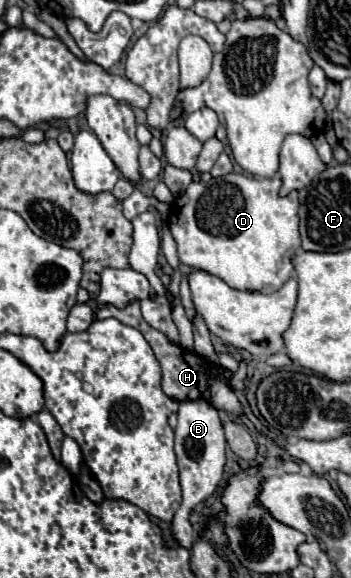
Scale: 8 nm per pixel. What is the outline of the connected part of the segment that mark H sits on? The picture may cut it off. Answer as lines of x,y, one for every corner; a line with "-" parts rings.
132,302
132,304
126,306
124,310
120,310
120,308
112,306
112,304
100,304
100,306
98,306
98,318
100,318
100,320
102,320
102,318
116,318
116,320
120,320
122,324
132,326
132,328
136,328
136,330
140,330
140,332
144,334
144,338
146,338
148,344
152,346
152,350
154,350
160,366
162,366
162,390
164,390
166,396
170,396
170,398
176,400
176,402
184,402
184,400
208,400
208,398
210,398
210,384
208,384
208,382
210,382
212,376
224,378
226,384
230,384
230,388
234,388
234,390
238,390
238,392
244,390
244,380
246,380
246,362
244,362
244,360
238,362
238,370
236,370
236,372
232,372
232,370
228,370
228,368
222,368
222,366
210,368
212,364
210,364
204,356
198,356
198,354
192,354
192,352
184,350
182,346
178,346
178,344
174,344
172,340
168,340
166,334
162,334
160,330
152,328
152,326
142,318
142,314
140,314
140,304
138,304
138,302

